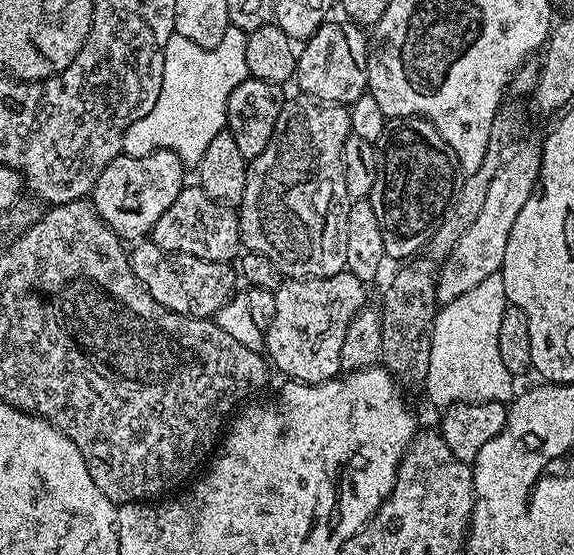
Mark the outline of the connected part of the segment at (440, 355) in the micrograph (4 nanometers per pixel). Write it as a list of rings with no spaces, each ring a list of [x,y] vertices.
[[[496,273],[439,309],[434,318],[432,356],[424,383],[432,405],[449,408],[460,402],[506,404],[515,397],[516,378],[504,368],[497,343],[501,317],[507,305],[504,280],[501,273]]]

